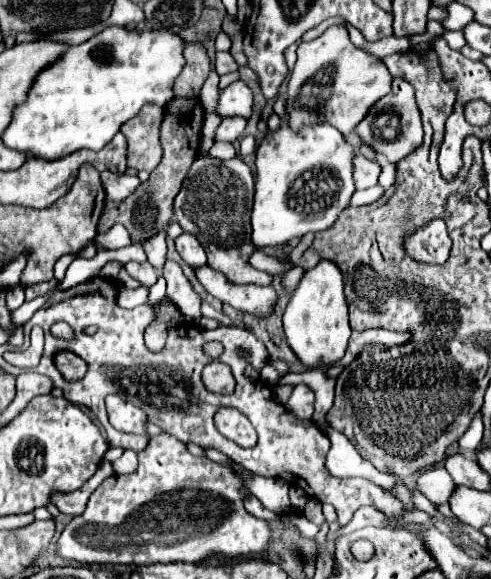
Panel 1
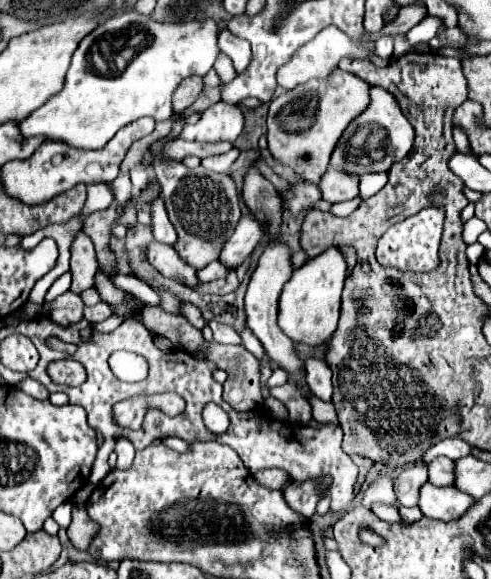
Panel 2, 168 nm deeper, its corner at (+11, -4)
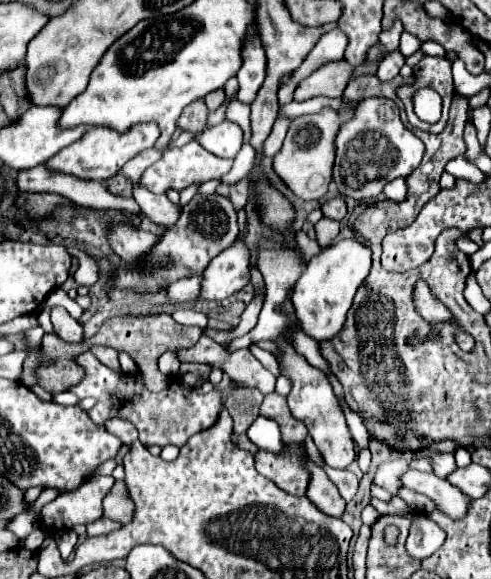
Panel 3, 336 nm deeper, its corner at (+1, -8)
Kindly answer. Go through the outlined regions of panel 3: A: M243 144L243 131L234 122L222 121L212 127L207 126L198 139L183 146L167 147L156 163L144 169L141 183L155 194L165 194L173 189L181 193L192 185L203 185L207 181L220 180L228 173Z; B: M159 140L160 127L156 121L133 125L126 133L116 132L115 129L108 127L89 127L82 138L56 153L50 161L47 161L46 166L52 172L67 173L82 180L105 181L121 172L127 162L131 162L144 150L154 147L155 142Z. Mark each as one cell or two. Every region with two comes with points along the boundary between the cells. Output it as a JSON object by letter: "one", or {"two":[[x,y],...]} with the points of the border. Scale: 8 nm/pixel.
{"A":{"two":[[197,139],[204,148],[216,156],[232,160]]},"B":"one"}

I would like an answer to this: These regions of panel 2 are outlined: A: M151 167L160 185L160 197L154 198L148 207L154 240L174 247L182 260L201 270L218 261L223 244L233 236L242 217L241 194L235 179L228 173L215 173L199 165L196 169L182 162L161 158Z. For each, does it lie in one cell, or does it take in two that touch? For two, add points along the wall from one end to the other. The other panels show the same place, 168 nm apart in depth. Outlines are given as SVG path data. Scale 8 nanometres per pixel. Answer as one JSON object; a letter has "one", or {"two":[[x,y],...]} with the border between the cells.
{"A":{"two":[[160,196],[163,200],[167,217],[171,221],[177,235],[174,246]]}}

